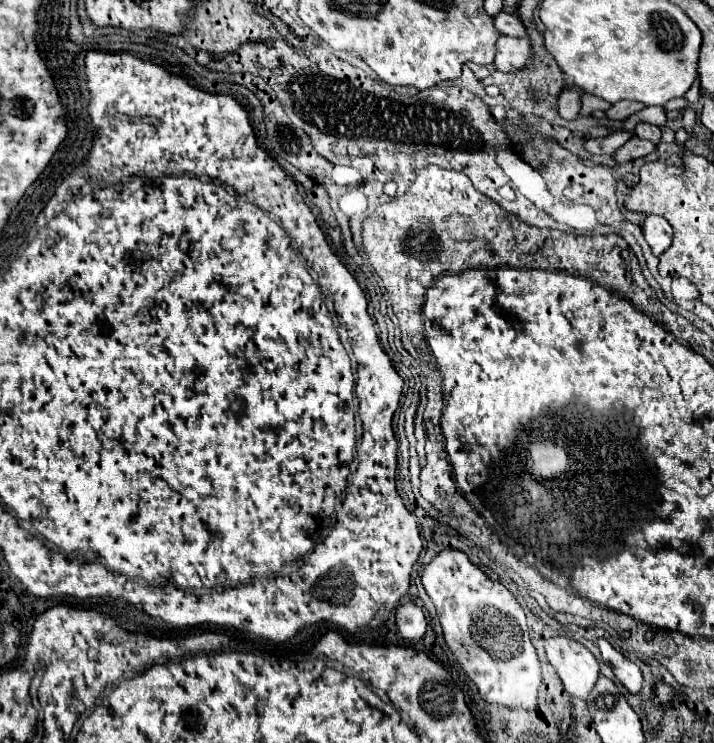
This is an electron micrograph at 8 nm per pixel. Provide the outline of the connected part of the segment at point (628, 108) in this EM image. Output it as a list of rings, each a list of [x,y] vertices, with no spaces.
[[[617,102],[617,104],[613,104],[609,110],[607,110],[607,116],[609,116],[609,120],[625,120],[625,118],[629,118],[631,114],[635,114],[635,112],[639,112],[639,110],[643,110],[645,106],[643,104],[635,104],[635,102]]]

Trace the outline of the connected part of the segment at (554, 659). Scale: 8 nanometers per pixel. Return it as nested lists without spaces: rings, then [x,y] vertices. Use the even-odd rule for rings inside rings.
[[[567,636],[549,638],[545,642],[545,654],[563,680],[565,690],[571,696],[585,700],[599,676],[599,664],[593,654],[583,644]]]

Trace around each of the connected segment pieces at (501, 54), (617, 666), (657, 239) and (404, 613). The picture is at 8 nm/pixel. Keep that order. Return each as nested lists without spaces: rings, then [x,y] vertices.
[[[501,36],[497,42],[497,48],[499,52],[495,56],[495,66],[501,72],[519,72],[533,60],[529,38]]]
[[[605,638],[597,640],[597,648],[601,650],[603,662],[611,666],[611,670],[619,678],[619,682],[623,682],[623,686],[631,694],[637,694],[641,690],[641,682],[643,682],[639,666],[635,662],[631,662],[629,658],[625,658],[621,652],[617,652]]]
[[[647,216],[645,224],[643,224],[643,234],[645,234],[645,240],[651,246],[653,254],[659,256],[671,246],[673,228],[669,226],[669,222],[663,216]]]
[[[405,602],[395,614],[397,628],[405,640],[419,640],[427,630],[427,620],[423,610],[415,602]]]

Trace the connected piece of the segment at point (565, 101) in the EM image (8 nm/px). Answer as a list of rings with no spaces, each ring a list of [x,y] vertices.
[[[571,86],[571,88],[565,88],[561,98],[559,98],[559,112],[563,118],[567,120],[573,120],[579,110],[581,110],[581,94],[583,90],[579,86]]]

